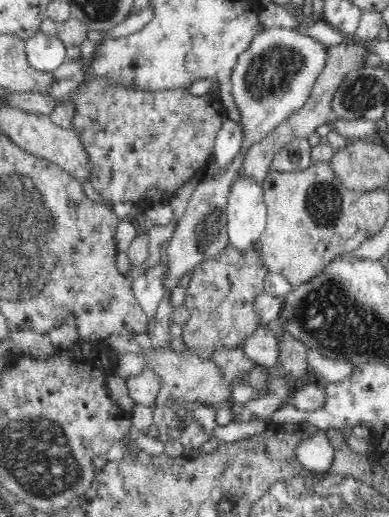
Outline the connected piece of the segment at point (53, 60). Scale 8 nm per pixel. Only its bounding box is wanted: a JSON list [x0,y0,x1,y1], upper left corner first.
[25,30,67,73]

